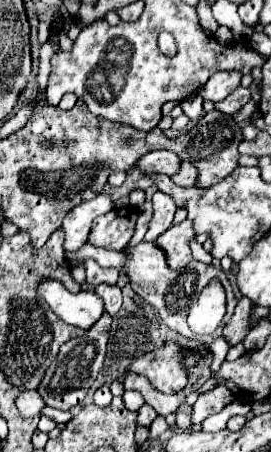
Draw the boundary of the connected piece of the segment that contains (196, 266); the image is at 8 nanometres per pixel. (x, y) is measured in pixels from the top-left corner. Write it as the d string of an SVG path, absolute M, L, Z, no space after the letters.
M137 243L135 247L125 247L125 263L121 267L121 271L127 275L129 279L129 285L133 287L133 291L143 297L147 303L151 303L163 323L169 327L169 329L175 329L177 333L181 333L183 337L189 337L189 339L197 339L197 335L191 333L191 329L187 327L187 313L191 309L191 305L197 301L199 293L211 283L211 279L219 279L219 283L223 285L225 289L225 295L227 295L227 313L225 313L225 323L231 319L233 311L235 311L235 295L233 295L233 287L231 283L227 281L227 275L225 271L217 269L217 267L211 267L211 265L205 265L201 261L191 261L189 267L185 267L185 271L173 271L169 269L169 265L165 263L165 255L161 255L161 249L157 249L155 243Z

